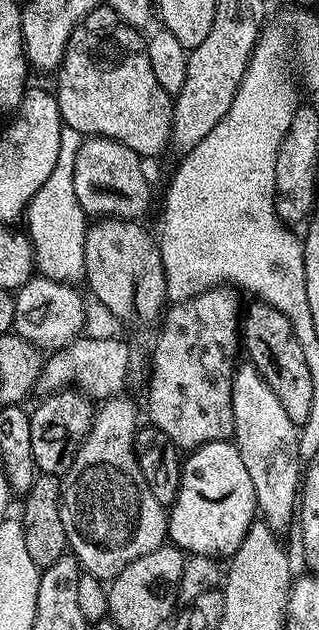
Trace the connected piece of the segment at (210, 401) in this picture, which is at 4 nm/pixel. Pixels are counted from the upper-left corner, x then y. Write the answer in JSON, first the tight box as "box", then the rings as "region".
{"box":[147,284,241,451],"region":[[[230,284],[215,285],[201,295],[174,302],[164,312],[158,326],[159,338],[151,353],[147,413],[151,416],[150,424],[165,431],[165,435],[169,435],[171,442],[178,445],[180,450],[190,451],[210,441],[225,441],[235,432],[231,388],[237,365],[231,360],[234,359],[235,352],[238,349],[240,352],[241,349],[241,305],[239,309],[238,295],[240,296]]]}

